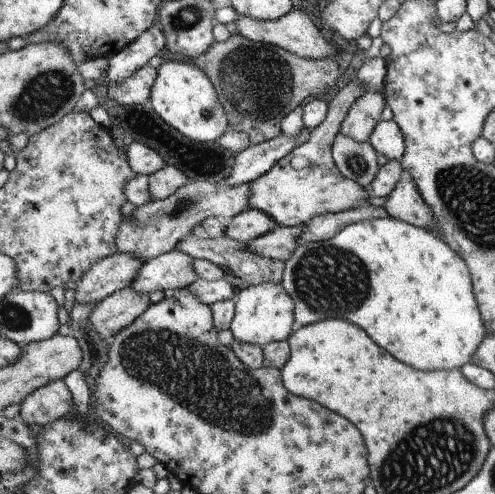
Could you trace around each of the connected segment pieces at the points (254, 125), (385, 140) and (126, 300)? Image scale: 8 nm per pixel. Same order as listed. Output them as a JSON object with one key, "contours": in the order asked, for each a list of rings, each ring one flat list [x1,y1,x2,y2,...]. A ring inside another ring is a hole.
{"contours":[[[235,33,225,42,212,43,207,51,198,56,194,64,208,74,226,118,231,122,229,128,250,135,252,144,280,136,282,118,302,100,318,94,318,88,322,94,329,90,330,80,326,76,334,76,334,85,340,76,334,59,308,60,276,45,257,43]],[[393,120,378,121,368,141,371,145,375,145,376,152,386,156,389,161,400,161,404,156,405,138,400,127]],[[128,286,96,303,90,314,90,324,106,340,110,340,121,328,132,324,152,304,144,292,136,292]]]}

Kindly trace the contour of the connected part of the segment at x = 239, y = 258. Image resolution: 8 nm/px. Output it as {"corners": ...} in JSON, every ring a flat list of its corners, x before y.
{"corners":[[192,233,190,236,182,238,176,244,175,250,190,254,191,258,194,259,208,260,208,262,213,262,218,266,222,266,222,268,230,268,232,273,235,273,240,280,244,280,249,286,256,286,266,282,276,282,278,284,284,278,284,267,286,266,284,261,252,254,252,252,246,250,246,242,238,242,238,240,228,236,217,239,203,239]]}

